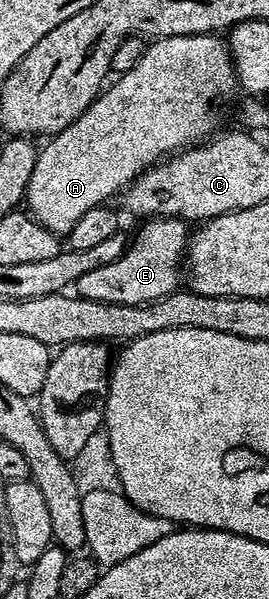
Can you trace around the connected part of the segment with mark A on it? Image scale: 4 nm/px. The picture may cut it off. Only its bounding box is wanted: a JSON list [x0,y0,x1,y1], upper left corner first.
[24,34,236,232]

